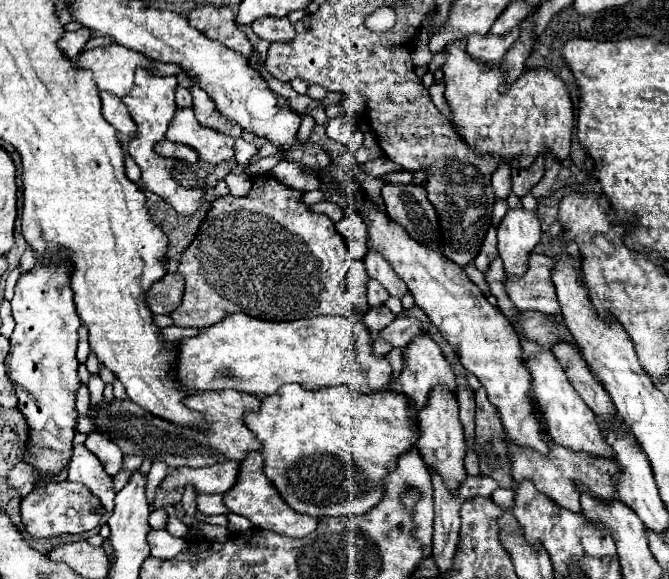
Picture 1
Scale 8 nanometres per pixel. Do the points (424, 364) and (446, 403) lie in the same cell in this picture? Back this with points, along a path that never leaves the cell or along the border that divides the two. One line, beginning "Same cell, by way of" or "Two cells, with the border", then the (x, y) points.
Two cells, with the border (418, 410), (426, 405), (428, 394), (432, 391), (432, 388), (435, 388), (437, 385), (450, 387), (456, 393)

